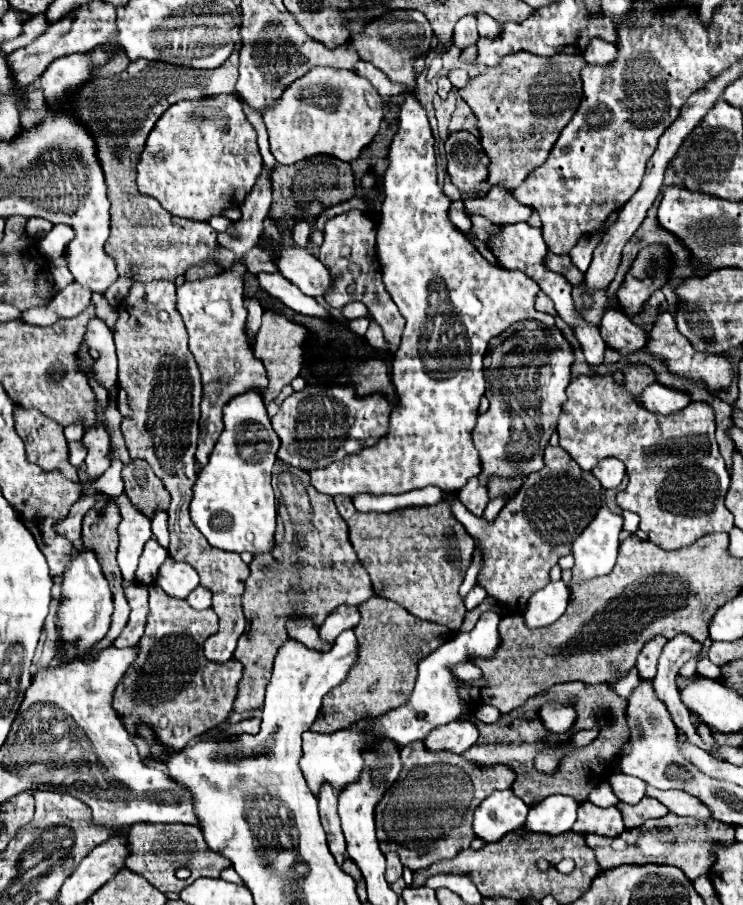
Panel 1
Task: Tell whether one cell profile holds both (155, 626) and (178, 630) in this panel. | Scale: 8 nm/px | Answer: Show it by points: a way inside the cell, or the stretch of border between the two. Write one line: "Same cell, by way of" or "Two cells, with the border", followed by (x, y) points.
Same cell, by way of (166, 629)

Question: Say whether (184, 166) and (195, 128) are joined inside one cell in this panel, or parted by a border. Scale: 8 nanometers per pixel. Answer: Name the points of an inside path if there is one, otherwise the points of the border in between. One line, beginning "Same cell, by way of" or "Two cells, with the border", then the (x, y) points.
Same cell, by way of (188, 165)

